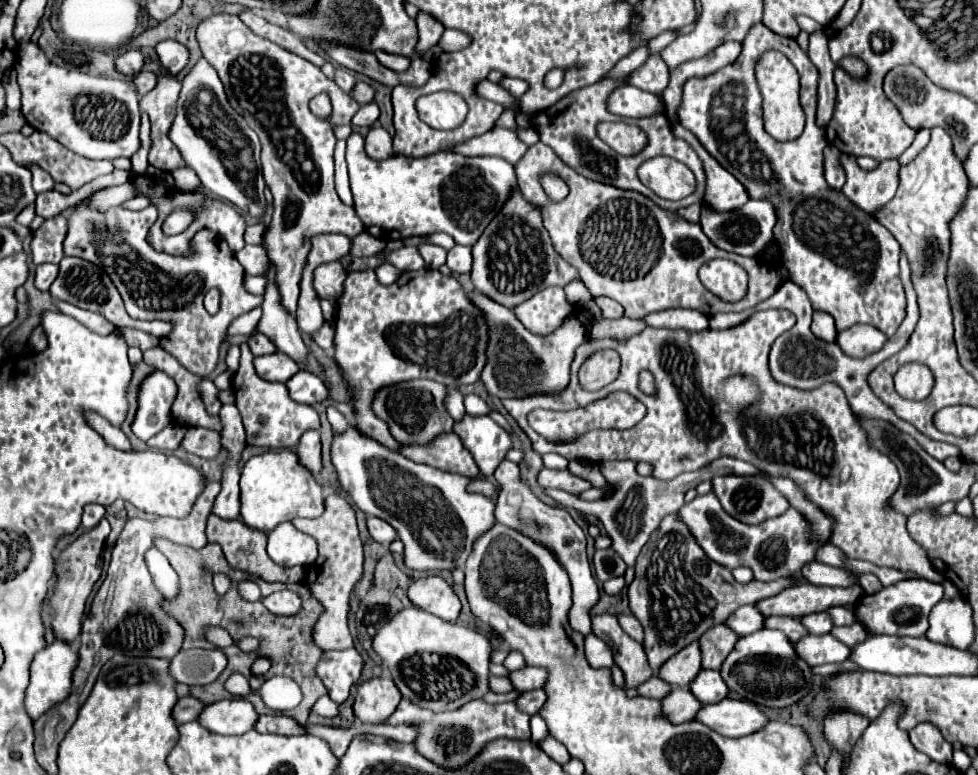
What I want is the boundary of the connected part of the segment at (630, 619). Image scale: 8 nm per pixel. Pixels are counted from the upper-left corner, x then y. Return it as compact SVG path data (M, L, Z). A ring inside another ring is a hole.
M621 614L618 615L617 618L622 630L624 630L630 638L634 638L636 642L642 642L642 638L644 638L644 630L642 630L640 622L638 622L632 614Z

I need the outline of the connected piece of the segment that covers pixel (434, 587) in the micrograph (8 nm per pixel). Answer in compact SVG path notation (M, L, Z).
M424 576L410 584L408 598L422 610L444 620L456 620L460 614L460 600L452 586L440 576Z

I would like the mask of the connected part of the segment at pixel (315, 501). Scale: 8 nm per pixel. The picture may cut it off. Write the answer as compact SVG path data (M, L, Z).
M268 450L252 456L240 472L240 502L240 520L262 532L272 532L280 522L292 518L318 518L324 512L322 486L292 450Z

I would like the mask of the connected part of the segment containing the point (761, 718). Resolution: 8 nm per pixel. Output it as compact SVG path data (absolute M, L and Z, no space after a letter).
M724 698L722 702L704 706L696 720L708 724L712 730L726 738L742 738L764 728L770 720L768 716L752 702Z

